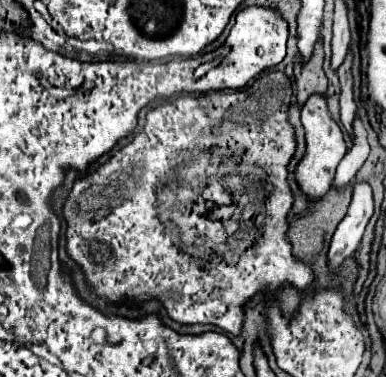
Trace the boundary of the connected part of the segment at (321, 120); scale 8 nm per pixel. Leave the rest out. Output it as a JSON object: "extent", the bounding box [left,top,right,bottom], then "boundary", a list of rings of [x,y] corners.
{"extent":[296,93,346,199],"boundary":[[[316,93],[306,99],[306,103],[302,107],[302,125],[306,129],[306,155],[300,161],[300,165],[296,167],[296,181],[308,199],[320,199],[322,195],[328,193],[328,189],[332,185],[336,167],[346,153],[346,143],[344,143],[340,127],[336,125],[336,121],[332,119],[332,115],[328,111],[328,105],[326,105],[326,99],[322,93]]]}

